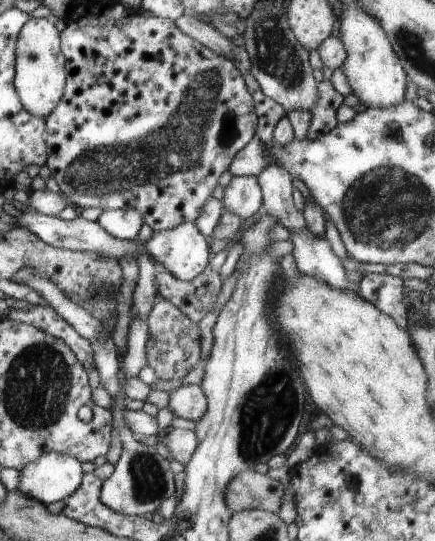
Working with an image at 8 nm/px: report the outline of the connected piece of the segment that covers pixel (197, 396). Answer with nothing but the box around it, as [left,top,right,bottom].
[168,385,208,422]

